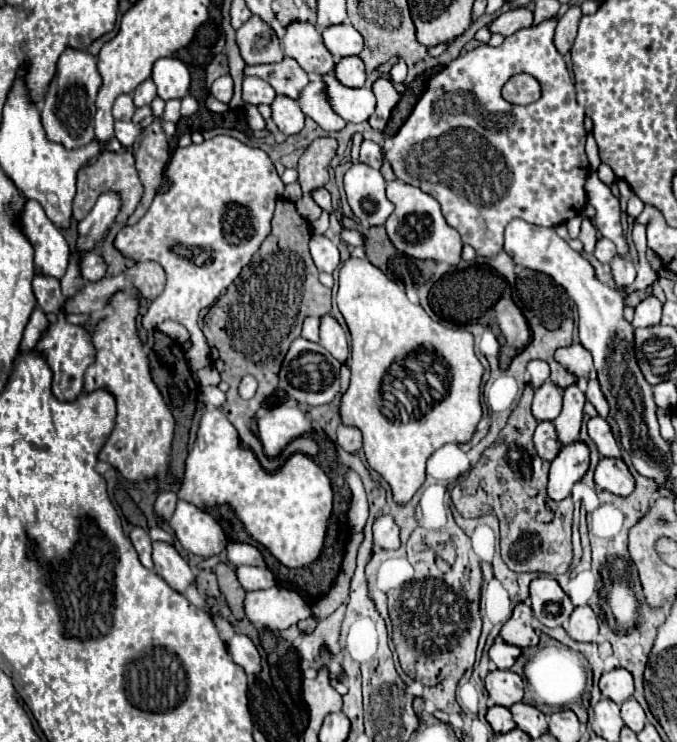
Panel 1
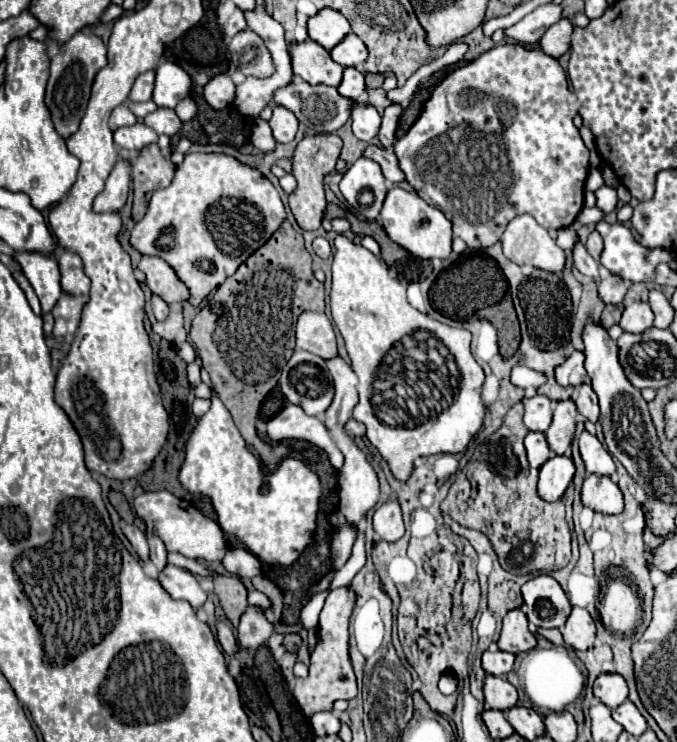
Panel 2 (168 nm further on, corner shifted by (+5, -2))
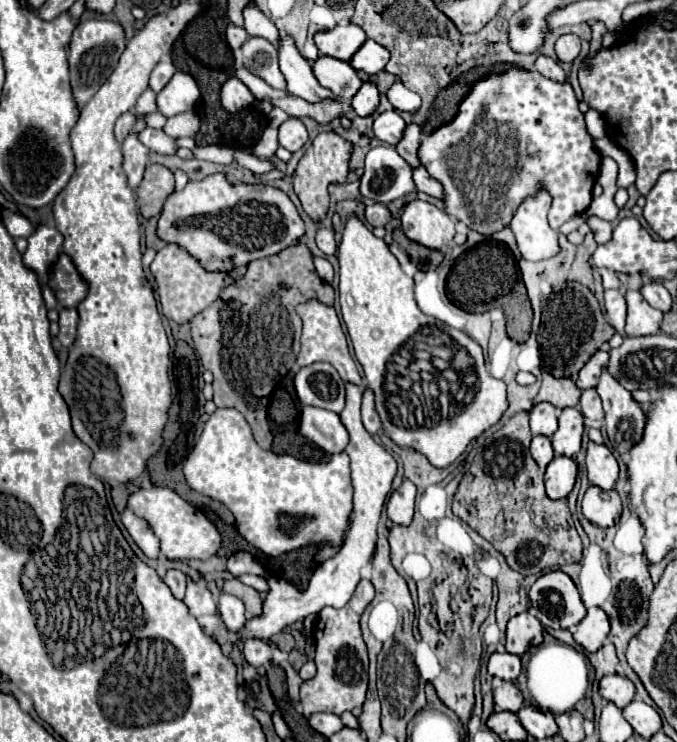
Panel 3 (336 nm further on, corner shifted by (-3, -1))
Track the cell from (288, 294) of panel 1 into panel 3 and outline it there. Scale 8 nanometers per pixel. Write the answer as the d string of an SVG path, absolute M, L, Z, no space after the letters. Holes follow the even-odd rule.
M296 243L278 255L256 259L248 265L246 275L228 285L220 297L206 307L202 313L190 319L190 335L194 341L194 349L200 355L200 361L204 369L208 369L214 375L214 403L216 407L234 407L238 409L246 421L252 427L254 439L262 449L270 449L272 445L272 431L268 425L268 403L274 387L278 381L292 369L296 363L298 351L300 351L300 331L302 323L300 317L296 315L294 307L298 303L304 303L308 299L320 299L326 305L334 303L334 289L332 285L324 283L316 269L314 263L310 261L310 251L304 243Z

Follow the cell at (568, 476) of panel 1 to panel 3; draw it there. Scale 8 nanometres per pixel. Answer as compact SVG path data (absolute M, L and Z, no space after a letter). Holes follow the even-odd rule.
M554 457L546 467L546 495L550 499L564 499L576 483L576 463L572 459Z

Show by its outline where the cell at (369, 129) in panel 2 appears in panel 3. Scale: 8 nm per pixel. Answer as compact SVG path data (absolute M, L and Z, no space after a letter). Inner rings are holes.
M386 111L386 113L380 113L372 125L374 129L374 135L390 145L396 145L402 135L404 135L404 129L406 129L406 121L400 117L400 113L396 111Z

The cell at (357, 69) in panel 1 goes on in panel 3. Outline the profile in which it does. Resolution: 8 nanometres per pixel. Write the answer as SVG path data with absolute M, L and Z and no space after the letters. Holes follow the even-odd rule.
M364 83L362 89L354 95L354 99L350 101L352 109L356 111L356 115L360 117L370 117L378 105L380 105L380 93L378 87L374 83Z

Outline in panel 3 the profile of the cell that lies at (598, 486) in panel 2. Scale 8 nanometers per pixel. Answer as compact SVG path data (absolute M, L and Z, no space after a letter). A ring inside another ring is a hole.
M590 487L582 499L584 517L598 527L612 527L618 523L622 513L620 495L612 491L600 491L600 487Z

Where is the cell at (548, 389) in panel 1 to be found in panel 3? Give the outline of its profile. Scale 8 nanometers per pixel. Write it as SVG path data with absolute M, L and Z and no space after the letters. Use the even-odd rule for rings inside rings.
M538 403L530 411L530 431L534 435L544 435L552 437L554 431L558 429L558 419L556 419L556 407L550 403Z

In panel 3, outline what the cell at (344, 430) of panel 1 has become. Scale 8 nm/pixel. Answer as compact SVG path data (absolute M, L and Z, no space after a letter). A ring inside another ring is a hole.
M366 389L362 395L362 423L364 423L366 431L372 435L382 427L382 421L376 413L376 407L374 407L374 395L370 389Z

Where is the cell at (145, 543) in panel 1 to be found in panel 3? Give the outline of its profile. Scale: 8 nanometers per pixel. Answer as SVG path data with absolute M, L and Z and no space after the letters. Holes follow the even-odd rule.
M128 507L120 513L120 521L122 521L122 525L126 527L126 531L130 533L130 537L134 539L134 543L142 549L142 553L144 553L146 557L150 557L150 559L156 559L158 553L160 553L160 541L158 541L158 537L154 535L154 531L150 529L148 521L142 519L142 517L138 517L138 515L136 515L132 509L128 509Z

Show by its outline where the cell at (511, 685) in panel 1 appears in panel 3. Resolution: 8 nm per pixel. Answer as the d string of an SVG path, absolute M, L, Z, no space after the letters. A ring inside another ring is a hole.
M504 681L494 689L494 703L496 703L496 711L516 713L522 707L522 693L514 683Z

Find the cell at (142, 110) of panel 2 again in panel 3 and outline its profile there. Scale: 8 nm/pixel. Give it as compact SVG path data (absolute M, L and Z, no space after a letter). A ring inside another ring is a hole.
M150 87L138 97L134 111L140 111L140 115L148 115L148 113L156 111L156 93Z

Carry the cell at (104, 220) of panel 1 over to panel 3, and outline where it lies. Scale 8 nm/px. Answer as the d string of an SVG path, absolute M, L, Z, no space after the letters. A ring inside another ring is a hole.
M136 115L136 123L130 131L130 135L124 139L124 145L122 145L122 151L124 151L124 171L128 175L128 185L132 189L138 187L142 175L144 175L144 169L146 169L146 163L148 163L148 147L144 147L140 141L138 141L138 133L146 129L146 115Z

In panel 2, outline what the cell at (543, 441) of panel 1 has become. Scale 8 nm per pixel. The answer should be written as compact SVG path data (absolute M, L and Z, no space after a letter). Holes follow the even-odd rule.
M528 432L524 444L528 452L528 462L532 468L540 468L550 458L550 448L542 432Z

